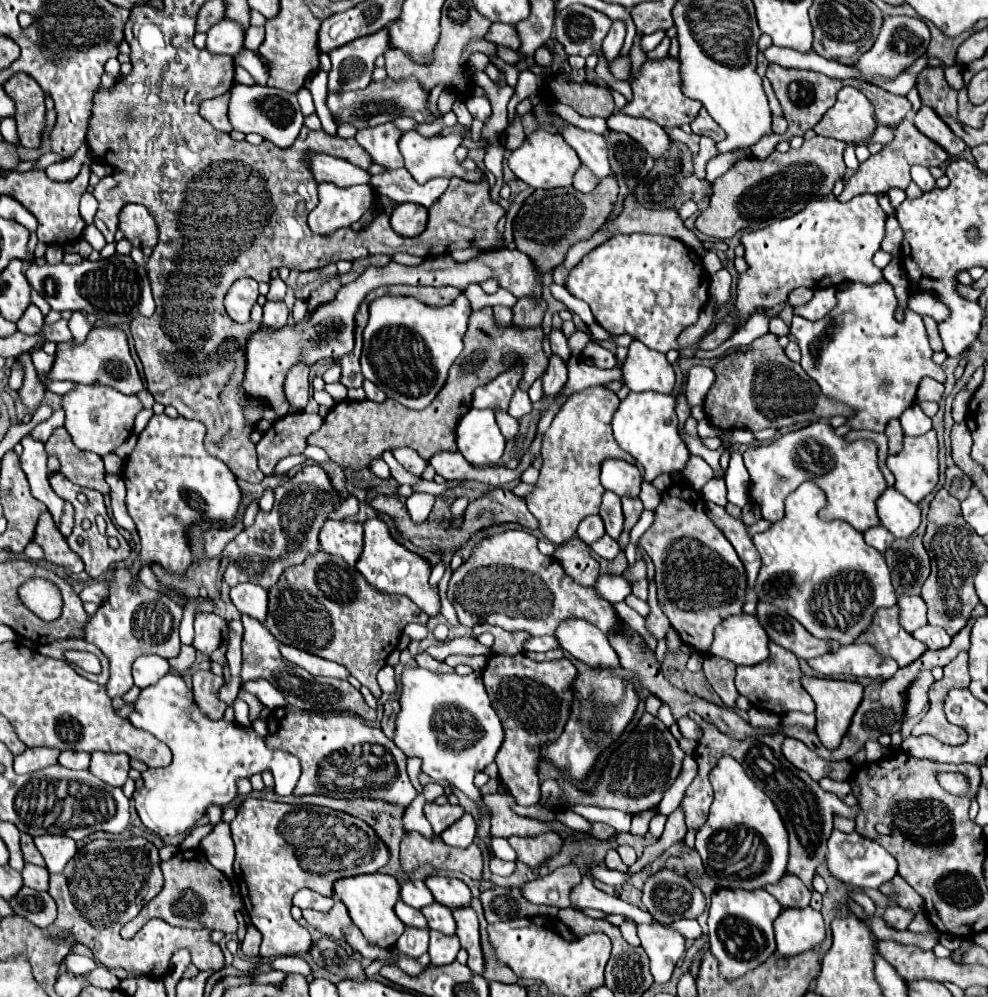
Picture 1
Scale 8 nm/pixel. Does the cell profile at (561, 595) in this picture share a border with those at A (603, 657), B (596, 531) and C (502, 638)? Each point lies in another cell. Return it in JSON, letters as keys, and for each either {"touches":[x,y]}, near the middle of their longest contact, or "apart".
{"A":{"touches":[581,619]},"B":"apart","C":{"touches":[502,628]}}

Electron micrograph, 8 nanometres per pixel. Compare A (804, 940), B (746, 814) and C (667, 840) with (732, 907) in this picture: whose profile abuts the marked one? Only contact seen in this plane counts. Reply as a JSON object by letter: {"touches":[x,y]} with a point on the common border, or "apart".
{"A":{"touches":[773,928]},"B":{"touches":[740,887]},"C":"apart"}

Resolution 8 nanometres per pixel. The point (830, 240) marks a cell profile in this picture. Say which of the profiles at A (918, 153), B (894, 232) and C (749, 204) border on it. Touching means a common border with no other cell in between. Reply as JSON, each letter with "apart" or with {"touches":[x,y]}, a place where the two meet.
{"A":{"touches":[855,196]},"B":{"touches":[884,232]},"C":{"touches":[816,199]}}

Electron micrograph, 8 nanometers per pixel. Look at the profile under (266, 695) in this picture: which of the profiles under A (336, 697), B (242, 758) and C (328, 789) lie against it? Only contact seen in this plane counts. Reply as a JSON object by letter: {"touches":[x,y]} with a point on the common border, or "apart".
{"A":{"touches":[272,685]},"B":"apart","C":{"touches":[280,707]}}

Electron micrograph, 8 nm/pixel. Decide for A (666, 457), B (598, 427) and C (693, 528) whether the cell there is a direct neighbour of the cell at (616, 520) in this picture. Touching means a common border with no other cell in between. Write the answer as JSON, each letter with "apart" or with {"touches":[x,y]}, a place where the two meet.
{"A":"apart","B":{"touches":[600,502]},"C":"apart"}

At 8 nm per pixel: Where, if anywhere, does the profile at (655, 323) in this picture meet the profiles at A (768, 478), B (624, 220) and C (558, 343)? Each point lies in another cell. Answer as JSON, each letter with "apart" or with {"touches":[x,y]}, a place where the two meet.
{"A":"apart","B":{"touches":[662,235]},"C":"apart"}

